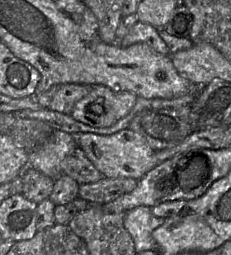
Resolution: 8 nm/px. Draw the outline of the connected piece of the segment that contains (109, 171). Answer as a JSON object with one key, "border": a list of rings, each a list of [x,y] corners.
{"border":[[[127,128],[111,135],[71,134],[79,148],[104,178],[133,178],[137,181],[158,165],[155,151],[143,136]]]}

